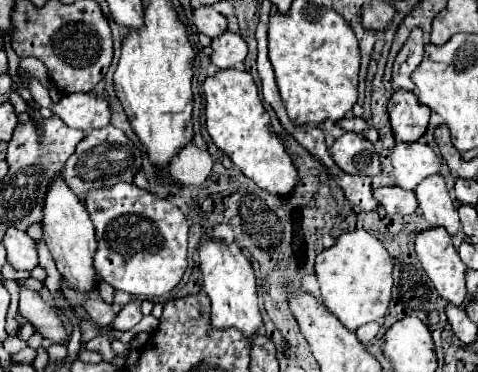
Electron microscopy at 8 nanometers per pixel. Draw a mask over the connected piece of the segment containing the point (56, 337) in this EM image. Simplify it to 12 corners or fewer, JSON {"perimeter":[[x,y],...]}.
{"perimeter":[[19,285],[19,315],[55,345],[69,341],[57,309]]}

